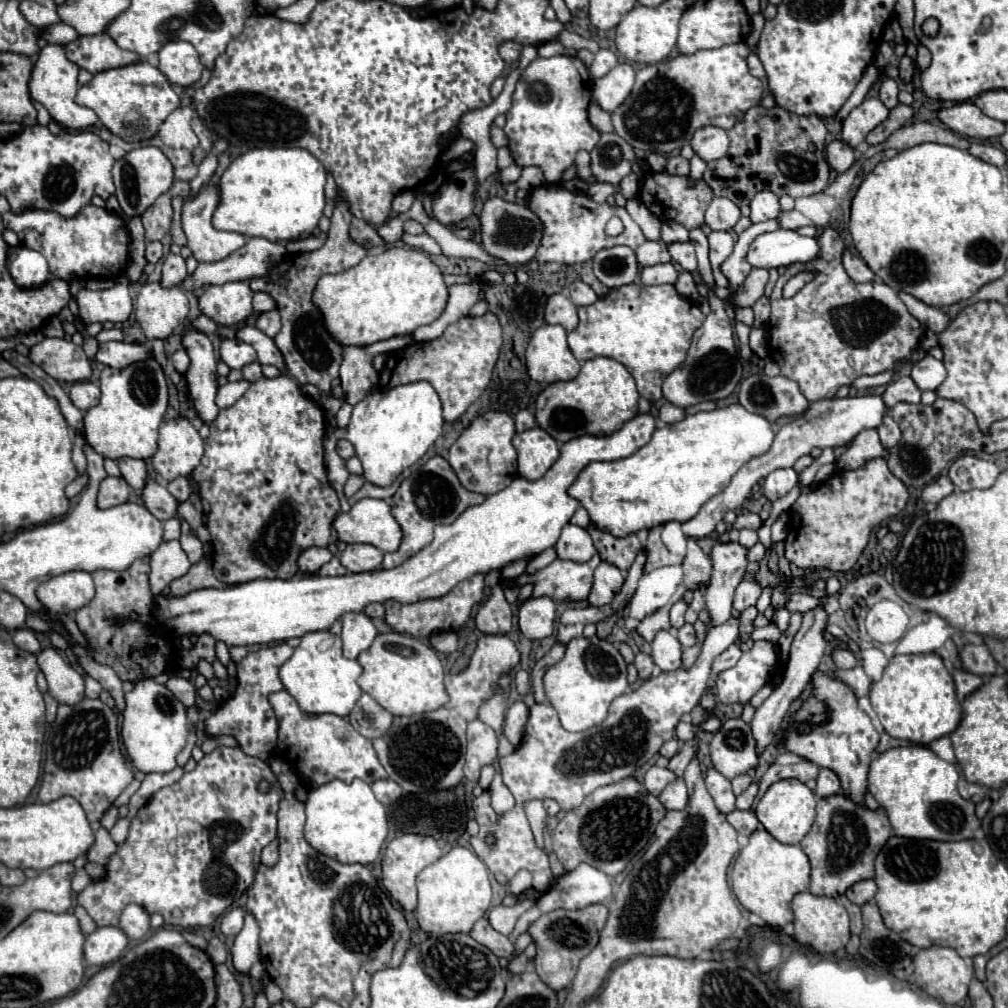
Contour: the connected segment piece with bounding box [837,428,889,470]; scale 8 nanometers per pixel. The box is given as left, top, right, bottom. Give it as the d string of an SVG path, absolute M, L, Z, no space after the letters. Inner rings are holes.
M867 428L863 432L859 432L859 436L855 436L855 440L849 444L849 448L839 456L837 466L841 470L855 470L855 468L861 468L863 464L867 464L867 460L873 460L879 456L883 456L887 460L889 450L883 448L883 444L879 444L877 430Z

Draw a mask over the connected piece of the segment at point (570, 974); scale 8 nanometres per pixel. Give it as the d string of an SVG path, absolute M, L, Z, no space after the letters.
M591 904L581 910L553 910L531 924L529 934L537 944L535 970L547 986L551 986L553 990L561 990L575 978L579 962L597 946L599 932L603 930L607 916L609 910L605 904Z

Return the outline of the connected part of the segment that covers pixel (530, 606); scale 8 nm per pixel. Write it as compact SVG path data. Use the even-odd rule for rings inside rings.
M549 596L529 598L519 606L519 630L529 640L551 636L553 622L555 622L555 602Z

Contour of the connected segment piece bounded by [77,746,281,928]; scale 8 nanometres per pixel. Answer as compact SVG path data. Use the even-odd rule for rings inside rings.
M217 746L197 762L193 772L185 772L179 782L161 788L149 798L131 820L125 844L119 846L107 862L105 876L97 882L93 880L79 892L77 902L89 912L97 926L117 926L121 912L133 902L141 904L149 914L163 914L167 926L191 928L213 924L253 884L259 854L277 836L279 800L281 784L267 762L243 754L241 748ZM261 778L271 782L271 792L261 794L257 790Z

